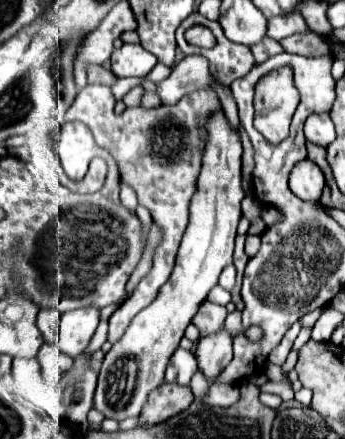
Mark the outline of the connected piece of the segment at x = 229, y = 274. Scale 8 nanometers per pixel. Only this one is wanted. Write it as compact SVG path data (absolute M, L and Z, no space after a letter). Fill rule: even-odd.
M231 264L231 266L227 266L227 268L221 272L221 276L219 276L219 286L231 290L233 284L235 284L235 266Z

